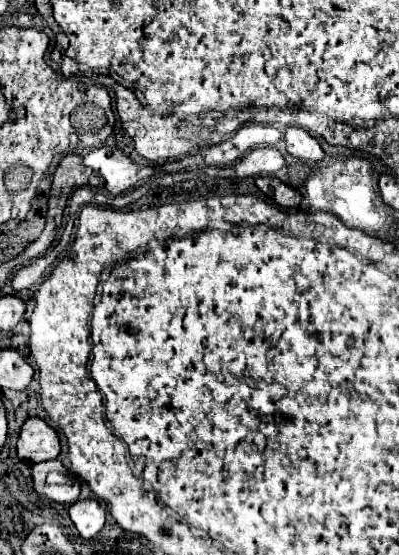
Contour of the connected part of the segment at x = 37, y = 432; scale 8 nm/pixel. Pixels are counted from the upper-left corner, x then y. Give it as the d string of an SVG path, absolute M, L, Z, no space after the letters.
M30 417L20 429L16 449L22 461L40 463L40 461L58 457L60 439L58 439L58 433L50 425L46 425L42 419Z

